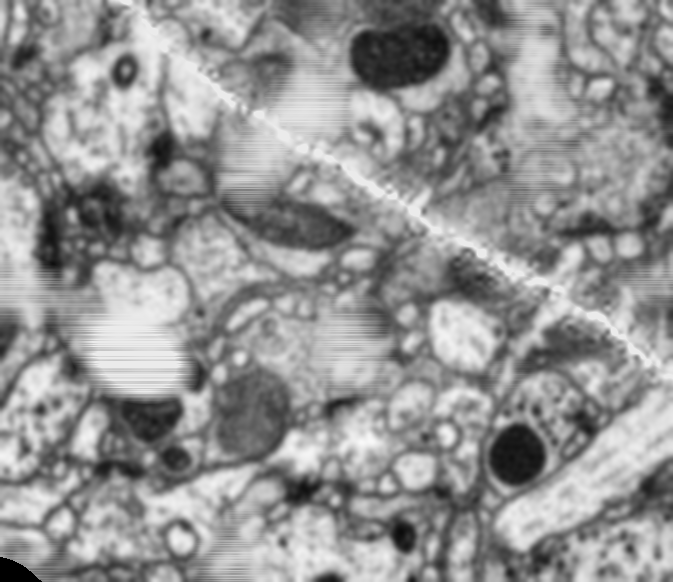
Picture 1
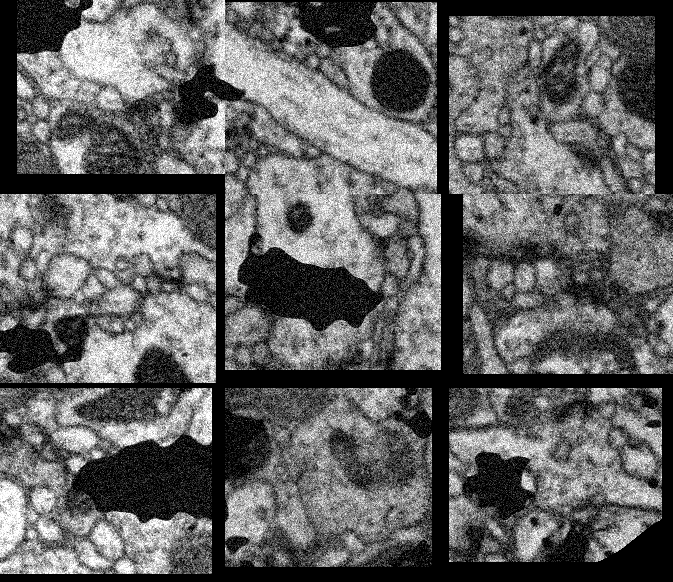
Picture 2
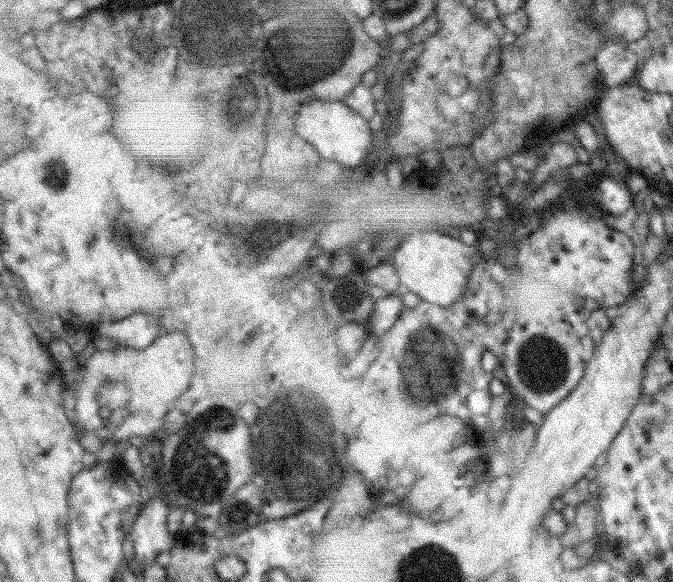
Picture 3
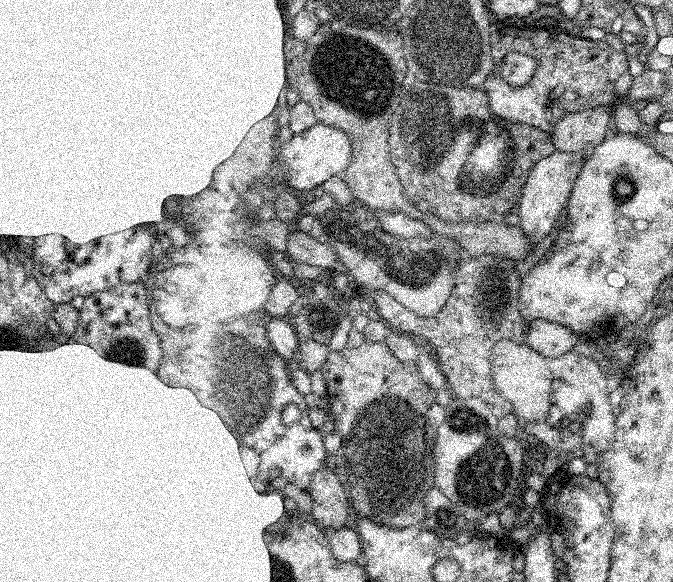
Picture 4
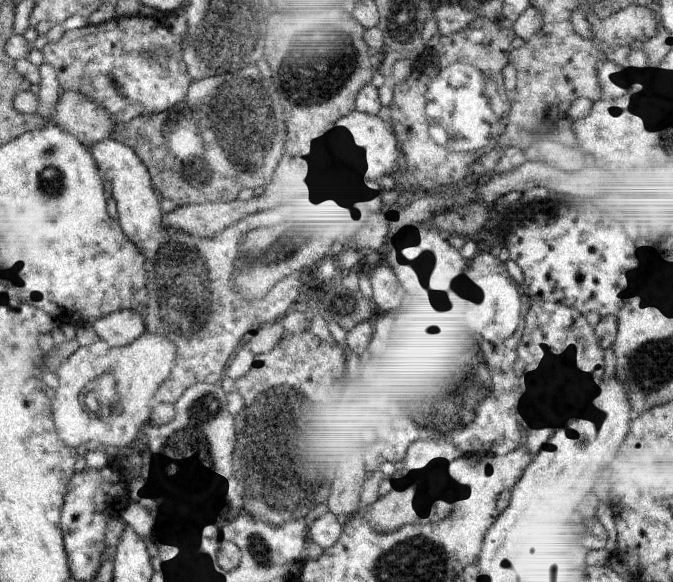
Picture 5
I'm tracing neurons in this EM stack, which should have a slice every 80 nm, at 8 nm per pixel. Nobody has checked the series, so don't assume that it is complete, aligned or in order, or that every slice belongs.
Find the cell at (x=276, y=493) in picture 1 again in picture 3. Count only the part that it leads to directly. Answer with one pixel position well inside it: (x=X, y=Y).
(x=352, y=498)

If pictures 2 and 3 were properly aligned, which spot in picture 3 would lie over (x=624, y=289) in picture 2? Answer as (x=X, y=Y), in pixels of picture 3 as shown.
(x=486, y=210)

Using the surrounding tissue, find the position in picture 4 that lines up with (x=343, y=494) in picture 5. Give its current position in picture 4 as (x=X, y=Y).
(x=329, y=507)

